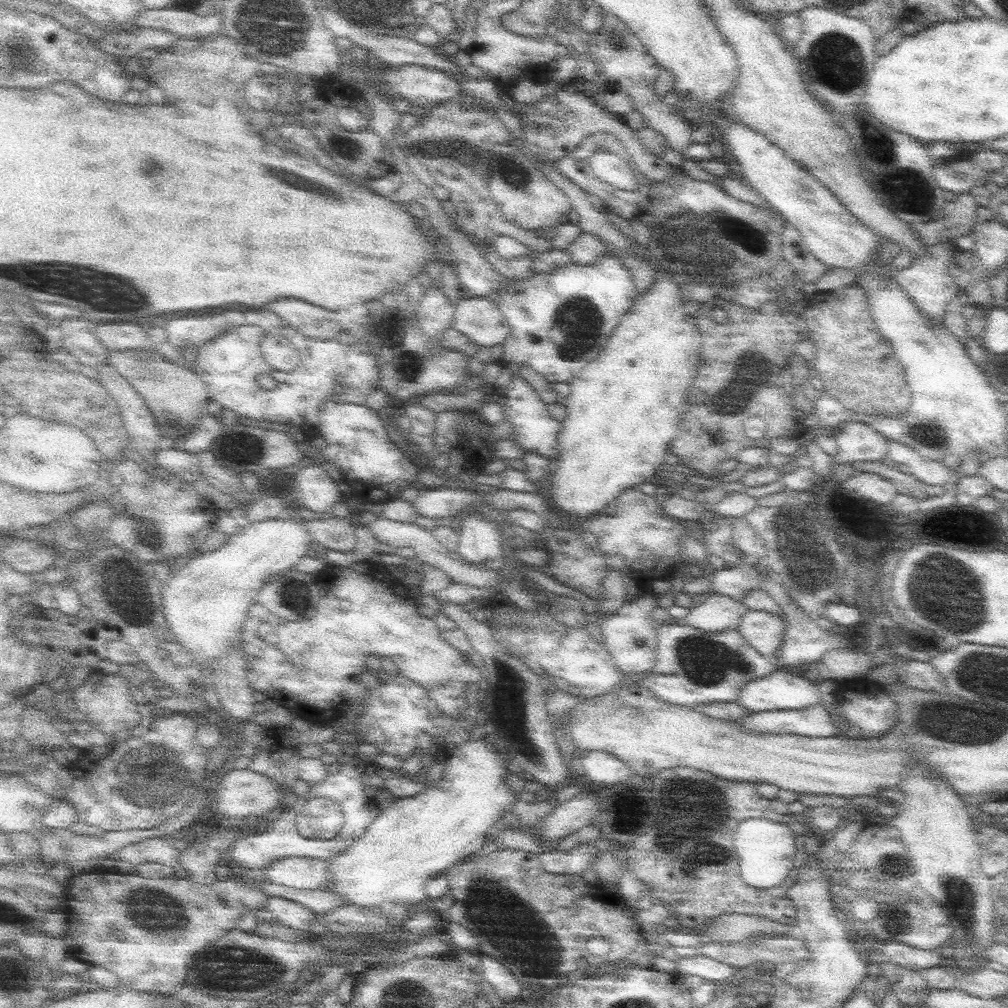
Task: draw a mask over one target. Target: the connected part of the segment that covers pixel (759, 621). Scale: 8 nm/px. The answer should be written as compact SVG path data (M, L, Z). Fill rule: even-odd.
M749 611L742 617L738 630L752 648L766 660L776 663L786 627L784 617L764 611Z

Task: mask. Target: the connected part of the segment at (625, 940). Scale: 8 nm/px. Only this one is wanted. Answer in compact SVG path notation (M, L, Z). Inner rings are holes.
M497 848L494 852L473 853L447 872L454 897L452 910L449 910L447 918L469 928L482 944L479 952L486 950L486 953L497 958L512 971L523 987L538 984L546 990L554 990L558 988L558 982L562 978L567 978L570 972L578 968L600 968L600 964L604 962L615 963L616 960L626 959L640 946L638 942L646 933L634 911L618 893L609 891L598 883L590 883L577 874L546 872L540 864L539 854L526 849ZM593 937L600 943L609 944L608 954L598 956L588 951L586 942Z

